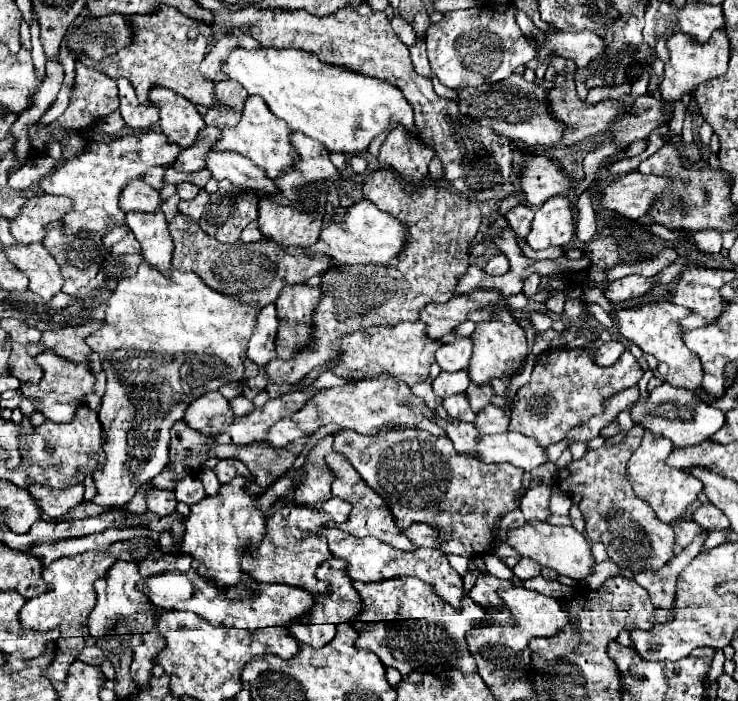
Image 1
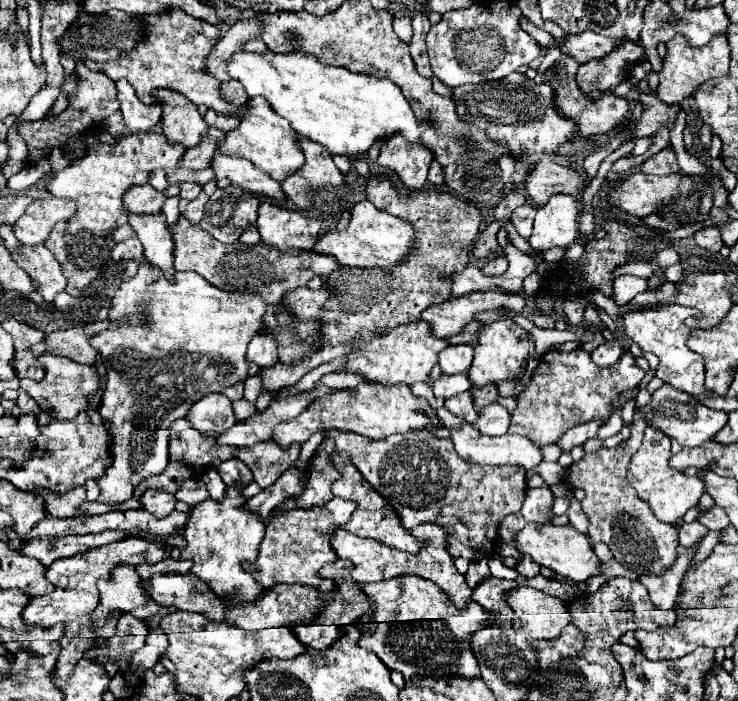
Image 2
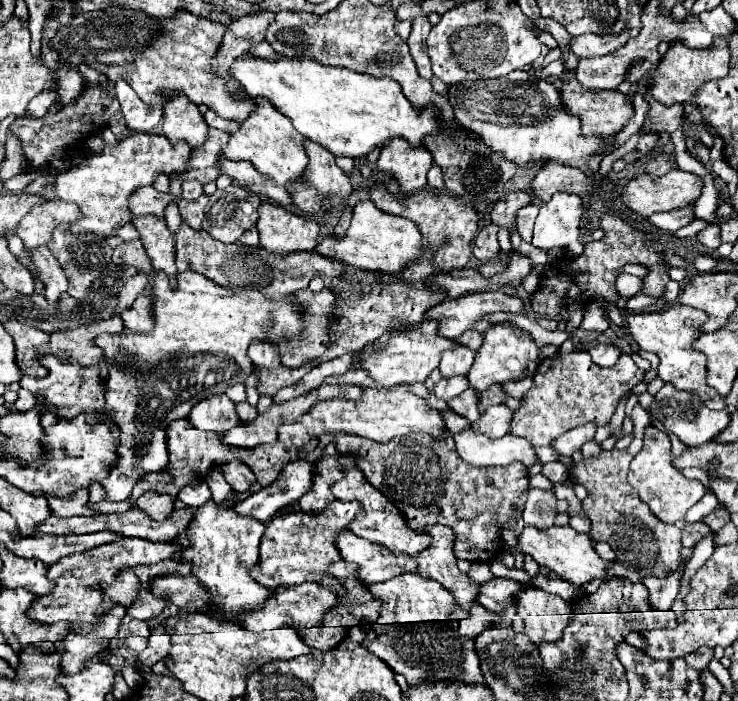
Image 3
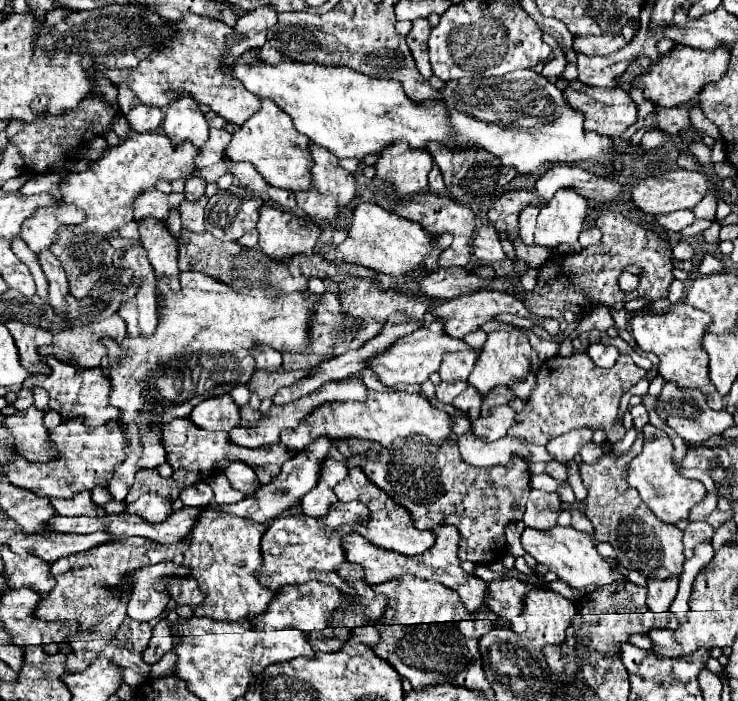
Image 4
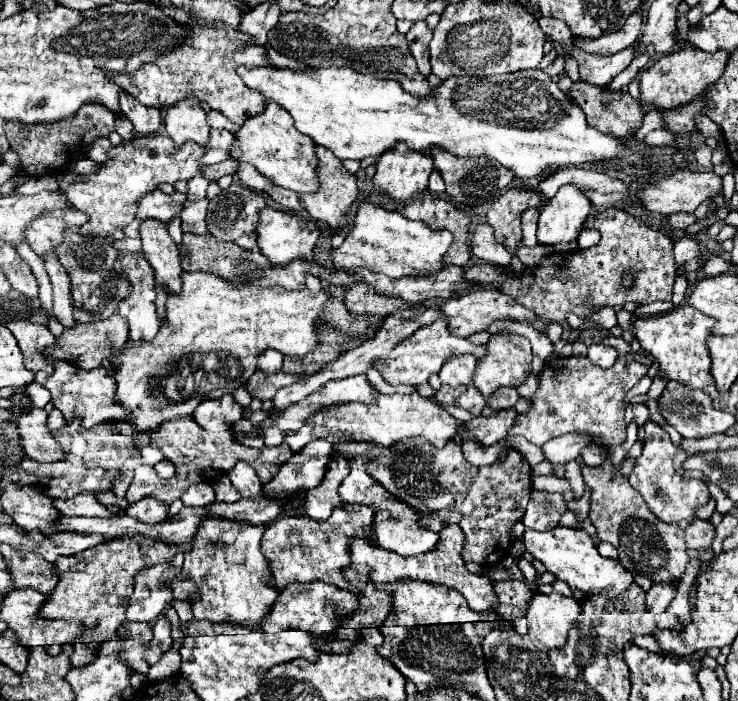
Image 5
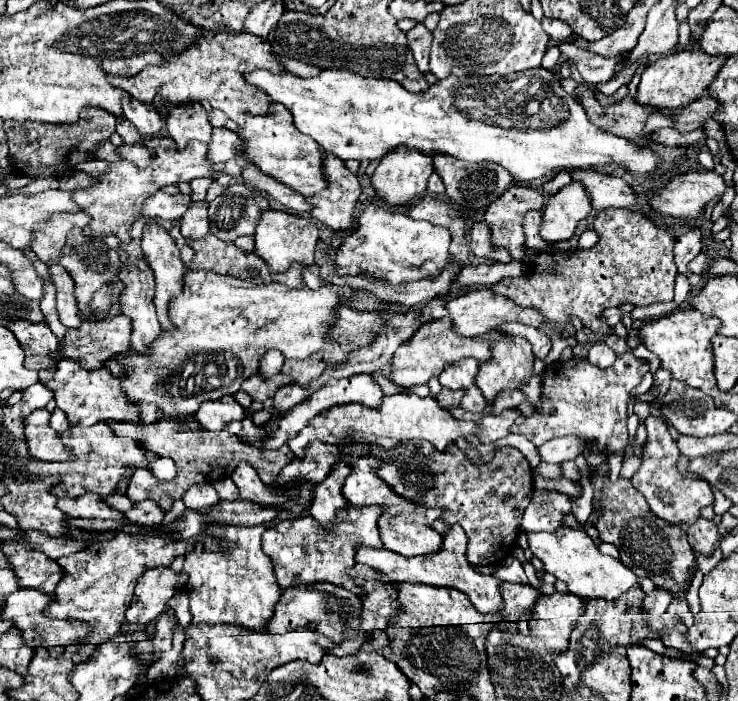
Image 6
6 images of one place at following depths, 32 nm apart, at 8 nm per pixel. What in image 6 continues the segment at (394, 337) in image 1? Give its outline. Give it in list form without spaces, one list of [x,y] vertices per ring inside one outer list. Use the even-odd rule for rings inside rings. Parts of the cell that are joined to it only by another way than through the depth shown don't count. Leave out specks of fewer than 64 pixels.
[[[438,318],[432,322],[422,324],[416,334],[412,336],[410,342],[402,344],[394,352],[394,372],[390,380],[398,386],[412,388],[416,384],[428,384],[432,376],[440,376],[448,364],[460,362],[464,358],[476,358],[478,362],[490,360],[490,342],[476,342],[474,338],[460,336],[458,332],[452,330],[452,320],[450,318]]]

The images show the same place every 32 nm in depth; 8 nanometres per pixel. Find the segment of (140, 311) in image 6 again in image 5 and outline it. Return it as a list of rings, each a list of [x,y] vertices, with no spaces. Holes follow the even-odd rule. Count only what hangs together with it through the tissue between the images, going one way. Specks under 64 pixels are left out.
[[[120,254],[120,270],[126,272],[130,284],[130,296],[118,304],[118,314],[130,324],[130,340],[152,340],[160,330],[160,320],[154,306],[154,270],[146,262],[144,254]]]

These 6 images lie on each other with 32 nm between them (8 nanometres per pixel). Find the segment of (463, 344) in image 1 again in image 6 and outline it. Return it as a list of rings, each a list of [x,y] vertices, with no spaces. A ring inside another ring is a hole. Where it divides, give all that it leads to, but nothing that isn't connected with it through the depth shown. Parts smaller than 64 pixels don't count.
[[[462,360],[458,364],[452,364],[448,366],[442,374],[440,374],[440,384],[444,388],[450,388],[450,390],[462,390],[462,388],[468,388],[474,384],[474,378],[476,378],[476,372],[478,372],[478,362],[476,360]]]

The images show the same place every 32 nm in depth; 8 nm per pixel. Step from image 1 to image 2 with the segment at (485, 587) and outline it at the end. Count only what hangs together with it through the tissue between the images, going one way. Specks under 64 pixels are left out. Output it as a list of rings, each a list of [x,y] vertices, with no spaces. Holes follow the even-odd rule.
[[[488,578],[476,586],[474,602],[478,602],[482,608],[486,608],[490,612],[510,616],[512,608],[508,608],[508,600],[504,600],[504,592],[510,592],[512,588],[518,588],[514,580]]]

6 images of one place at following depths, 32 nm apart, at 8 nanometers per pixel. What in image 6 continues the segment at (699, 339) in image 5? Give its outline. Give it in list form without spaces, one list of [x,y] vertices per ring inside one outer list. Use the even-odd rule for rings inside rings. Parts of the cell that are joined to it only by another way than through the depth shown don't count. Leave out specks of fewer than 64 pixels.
[[[680,308],[670,316],[652,320],[638,330],[638,336],[646,344],[648,350],[658,354],[662,366],[672,372],[672,378],[684,382],[690,388],[698,388],[704,394],[716,386],[716,378],[712,372],[712,336],[720,330],[720,320],[706,318],[696,308]]]

